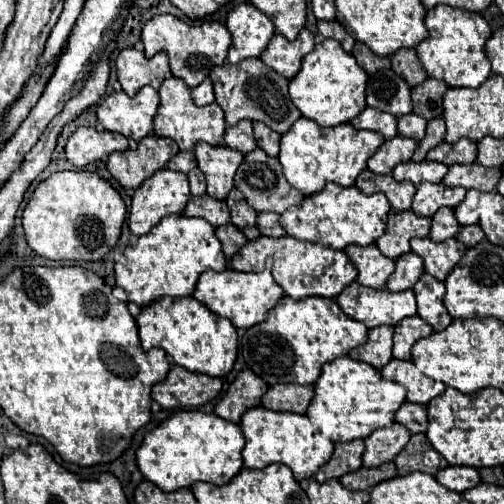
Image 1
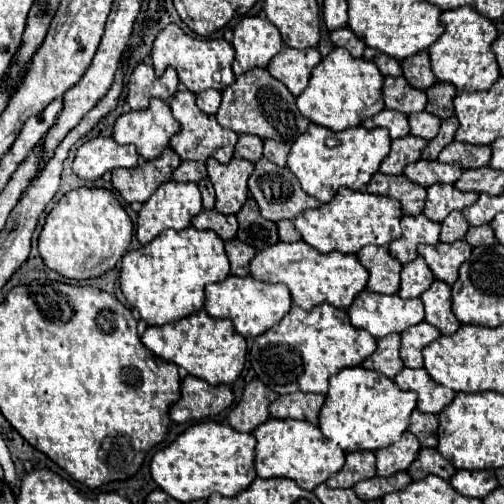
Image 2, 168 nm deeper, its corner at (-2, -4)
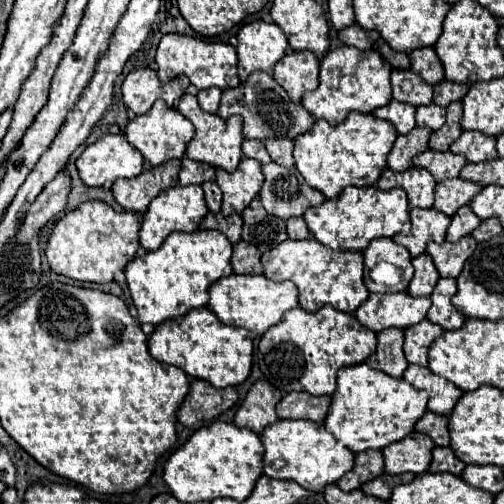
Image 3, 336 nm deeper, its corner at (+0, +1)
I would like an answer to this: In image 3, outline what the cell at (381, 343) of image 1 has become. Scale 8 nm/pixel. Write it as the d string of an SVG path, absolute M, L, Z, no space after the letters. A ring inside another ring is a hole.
M385 329L377 333L377 339L377 351L365 363L391 377L403 377L409 365L403 355L403 329Z

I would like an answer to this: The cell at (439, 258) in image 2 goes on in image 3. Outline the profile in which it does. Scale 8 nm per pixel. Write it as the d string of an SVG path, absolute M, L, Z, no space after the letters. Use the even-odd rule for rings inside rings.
M467 235L457 243L429 243L427 253L433 257L433 263L437 265L441 277L459 277L463 263L471 257L475 245L477 241L471 235Z

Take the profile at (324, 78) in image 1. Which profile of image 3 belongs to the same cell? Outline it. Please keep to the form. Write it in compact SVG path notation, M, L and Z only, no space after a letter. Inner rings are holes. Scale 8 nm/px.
M339 47L327 53L327 57L321 61L321 75L319 75L319 87L315 91L309 91L303 97L303 107L317 119L325 119L331 125L339 125L347 119L351 111L357 113L373 113L373 109L387 105L391 97L391 83L389 75L391 69L387 59L381 57L379 51L359 51L355 47Z

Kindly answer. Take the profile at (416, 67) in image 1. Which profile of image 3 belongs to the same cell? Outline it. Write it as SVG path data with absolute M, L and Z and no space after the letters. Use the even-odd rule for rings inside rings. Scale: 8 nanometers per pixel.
M433 47L415 49L409 53L409 59L411 71L417 71L417 75L421 75L429 85L437 85L443 81L443 65Z

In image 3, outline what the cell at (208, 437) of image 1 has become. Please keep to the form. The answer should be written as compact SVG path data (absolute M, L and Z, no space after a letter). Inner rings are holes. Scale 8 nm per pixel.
M215 421L195 431L187 443L167 459L163 479L181 503L213 501L217 497L245 501L263 475L263 453L265 447L257 433L239 429L233 423Z

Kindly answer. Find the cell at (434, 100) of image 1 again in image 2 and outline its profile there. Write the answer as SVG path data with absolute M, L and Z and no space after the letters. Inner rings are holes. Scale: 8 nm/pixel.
M435 82L431 88L425 90L427 106L425 110L441 120L453 116L453 98L457 90L449 82Z

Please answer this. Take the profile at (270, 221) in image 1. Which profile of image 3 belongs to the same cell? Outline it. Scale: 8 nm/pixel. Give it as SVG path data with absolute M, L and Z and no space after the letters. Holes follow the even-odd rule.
M289 219L287 221L287 233L289 233L289 239L309 239L311 237L311 231L305 223L305 219Z

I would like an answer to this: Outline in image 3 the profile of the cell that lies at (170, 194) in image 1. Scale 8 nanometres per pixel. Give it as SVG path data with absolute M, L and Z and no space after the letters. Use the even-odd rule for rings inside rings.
M189 185L189 187L173 187L169 191L163 191L161 195L157 195L147 213L143 215L143 225L141 225L141 231L139 231L139 239L141 239L141 245L147 249L147 251L155 251L161 247L161 243L165 241L165 237L173 231L185 231L185 233L193 233L199 229L199 223L203 221L203 217L209 213L207 205L205 205L205 195L203 195L203 189L199 185Z

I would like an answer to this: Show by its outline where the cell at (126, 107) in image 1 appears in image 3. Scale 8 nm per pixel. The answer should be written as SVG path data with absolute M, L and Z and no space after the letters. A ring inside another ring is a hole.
M157 101L149 113L135 117L127 127L125 127L125 137L127 141L137 147L141 151L141 155L153 165L159 167L169 159L183 159L185 149L189 145L189 141L195 135L195 127L193 123L189 123L189 119L185 119L177 109L169 109L165 107L165 103Z

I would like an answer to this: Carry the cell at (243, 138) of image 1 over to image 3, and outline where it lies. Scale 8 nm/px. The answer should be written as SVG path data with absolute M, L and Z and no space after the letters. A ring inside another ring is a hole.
M245 139L245 141L243 141L243 155L245 155L245 157L251 157L251 159L257 159L257 161L261 161L263 165L271 161L271 157L269 157L263 141L255 141L255 139L253 139L253 141L251 141L251 139Z

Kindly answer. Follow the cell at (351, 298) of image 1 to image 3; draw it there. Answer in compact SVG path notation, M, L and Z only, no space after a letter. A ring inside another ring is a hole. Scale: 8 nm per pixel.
M371 293L369 299L355 311L355 317L379 333L389 327L407 329L425 319L431 307L429 297L411 297L409 293Z

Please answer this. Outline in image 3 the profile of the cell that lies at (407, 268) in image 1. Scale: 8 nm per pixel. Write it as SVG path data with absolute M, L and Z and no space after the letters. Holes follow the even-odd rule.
M419 255L413 259L413 267L415 267L415 277L409 283L407 293L413 297L421 297L421 295L431 295L437 281L439 281L439 271L431 259L431 255Z

